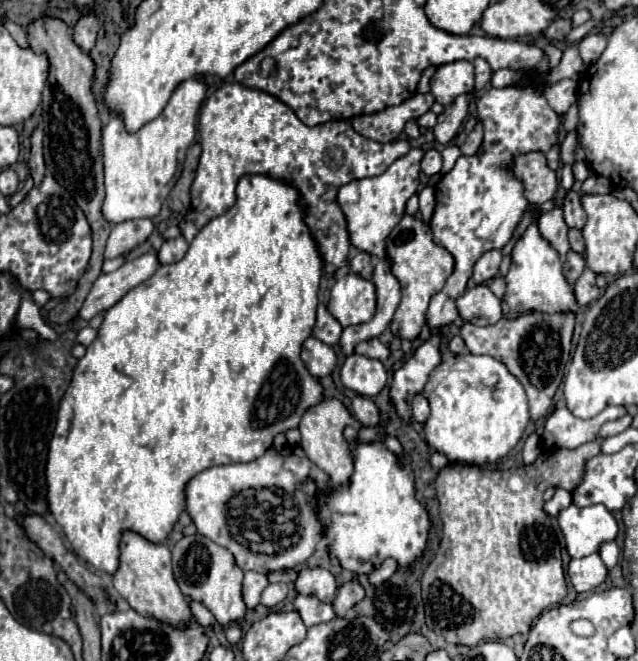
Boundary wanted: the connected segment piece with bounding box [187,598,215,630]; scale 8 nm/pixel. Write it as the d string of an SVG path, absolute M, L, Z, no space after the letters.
M187 598L187 602L189 602L191 610L193 610L195 620L197 620L205 630L211 630L211 628L213 628L213 624L215 624L213 614L211 614L211 612L201 604L201 602L195 602L195 600L191 600L191 598Z

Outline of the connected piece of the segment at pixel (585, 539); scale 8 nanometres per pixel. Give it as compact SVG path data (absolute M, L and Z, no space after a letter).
M571 504L559 512L557 520L571 558L583 558L599 552L601 544L615 540L619 532L619 524L613 514L599 504L587 508Z

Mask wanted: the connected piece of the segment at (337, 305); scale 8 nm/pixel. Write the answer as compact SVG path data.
M353 272L339 276L331 288L327 308L343 328L369 322L375 314L375 284Z

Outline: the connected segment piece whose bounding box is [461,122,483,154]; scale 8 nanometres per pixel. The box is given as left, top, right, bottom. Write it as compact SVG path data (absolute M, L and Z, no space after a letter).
M477 122L475 130L471 134L467 134L467 140L461 146L461 152L463 154L475 154L479 150L479 146L481 146L481 140L483 140L483 124Z

